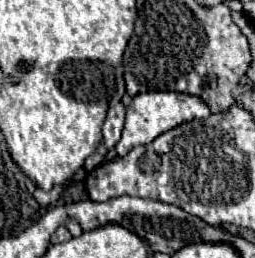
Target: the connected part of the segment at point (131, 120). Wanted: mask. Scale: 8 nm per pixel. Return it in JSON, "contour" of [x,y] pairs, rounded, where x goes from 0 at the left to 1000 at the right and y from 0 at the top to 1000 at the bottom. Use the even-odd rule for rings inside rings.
{"contour":[[[584,353],[584,360],[545,360],[537,376],[522,376],[514,407],[498,415],[498,453],[490,453],[490,492],[482,492],[482,523],[475,547],[451,562],[451,601],[482,609],[506,593],[514,570],[529,562],[576,562],[600,539],[616,539],[631,516],[749,469],[749,461],[804,461],[820,453],[820,399],[780,376],[780,368],[725,368],[702,353]]]}

